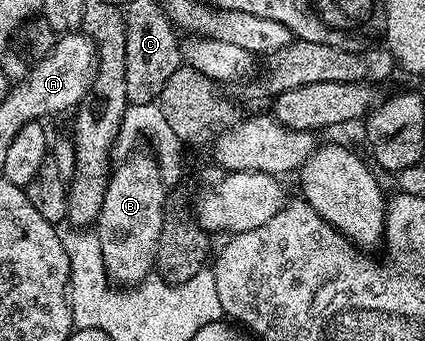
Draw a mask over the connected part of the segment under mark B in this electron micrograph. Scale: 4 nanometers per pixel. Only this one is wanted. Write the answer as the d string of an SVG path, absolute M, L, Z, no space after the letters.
M133 150L120 164L115 164L108 177L108 188L102 201L94 230L100 242L100 252L108 278L116 285L143 283L153 274L156 265L158 237L164 228L166 184L160 176L155 154L151 150Z

